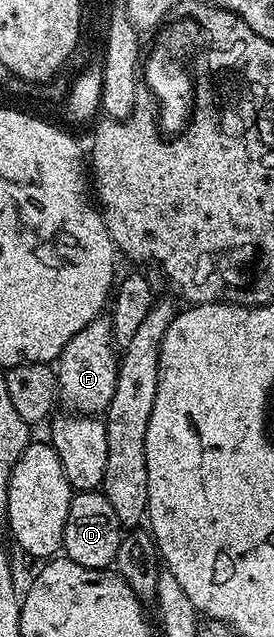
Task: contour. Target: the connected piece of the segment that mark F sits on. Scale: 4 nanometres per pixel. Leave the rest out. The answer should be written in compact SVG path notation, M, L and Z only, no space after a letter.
M100 315L65 343L57 362L57 393L68 410L99 415L107 410L117 387L119 357L111 336L111 322Z

